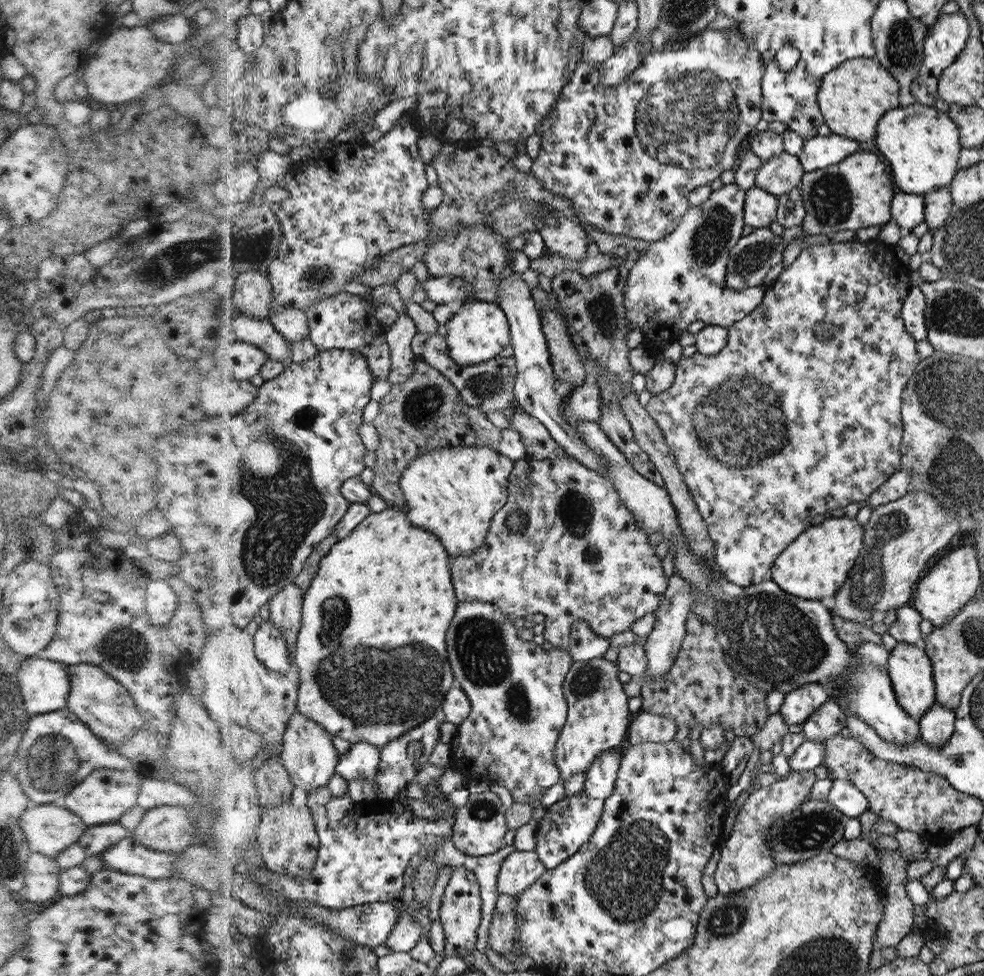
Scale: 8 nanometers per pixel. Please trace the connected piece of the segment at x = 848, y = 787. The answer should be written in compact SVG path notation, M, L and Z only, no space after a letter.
M834 780L826 798L841 814L857 818L869 810L869 802L864 794L848 780Z

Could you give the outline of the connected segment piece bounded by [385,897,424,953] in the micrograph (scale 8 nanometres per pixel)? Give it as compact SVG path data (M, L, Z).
M400 897L393 900L393 902L399 906L401 917L395 931L392 931L385 944L391 947L393 952L410 953L411 950L414 950L422 942L422 934L424 934L422 924L412 914L408 914L410 908L408 908L408 904L406 904L404 898Z

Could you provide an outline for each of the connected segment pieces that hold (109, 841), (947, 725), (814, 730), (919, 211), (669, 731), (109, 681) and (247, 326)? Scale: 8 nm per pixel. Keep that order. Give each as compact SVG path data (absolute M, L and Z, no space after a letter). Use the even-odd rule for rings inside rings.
M104 823L88 827L79 838L78 844L84 849L87 856L99 856L126 836L128 832L119 823Z
M939 703L929 710L920 722L922 741L927 745L928 750L934 752L942 748L955 729L955 712L946 709Z
M828 701L802 725L806 741L822 742L840 733L846 726L846 713L834 701Z
M899 193L892 203L892 221L903 231L925 222L924 195Z
M639 712L629 726L629 736L626 746L646 742L672 741L678 731L674 719L666 719L658 715Z
M80 663L67 666L70 680L70 695L67 708L108 746L108 750L120 752L124 742L130 738L134 729L147 725L138 714L138 707L128 690L116 679L106 674L99 666Z
M242 312L233 317L233 328L239 341L252 343L269 354L269 360L281 360L290 364L293 350L285 335L277 330L271 318L255 318Z

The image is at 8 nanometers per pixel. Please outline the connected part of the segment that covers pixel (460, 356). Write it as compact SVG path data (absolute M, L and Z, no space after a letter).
M471 300L447 324L446 338L454 360L468 367L492 360L504 350L510 349L512 331L505 311L497 303Z

